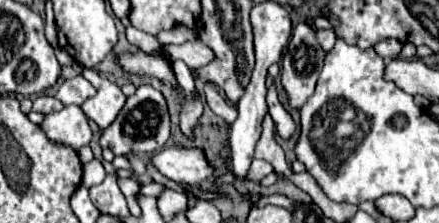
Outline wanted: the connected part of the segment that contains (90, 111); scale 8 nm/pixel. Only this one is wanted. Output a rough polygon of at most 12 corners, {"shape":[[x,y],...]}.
{"shape":[[95,70],[83,76],[97,88],[81,108],[101,130],[123,108],[125,94]]}

